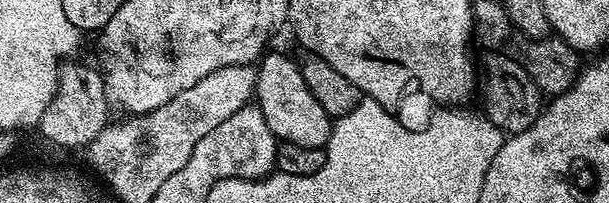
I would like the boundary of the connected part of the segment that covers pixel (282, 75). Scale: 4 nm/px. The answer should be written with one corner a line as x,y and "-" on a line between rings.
265,54
256,67
255,106
259,107
262,117
266,117
266,125
270,125
270,133
276,135
280,143
293,143
303,147
323,148
332,132
333,116
318,105
314,93
306,89
306,81
302,81
302,73
298,73
295,58
288,55

